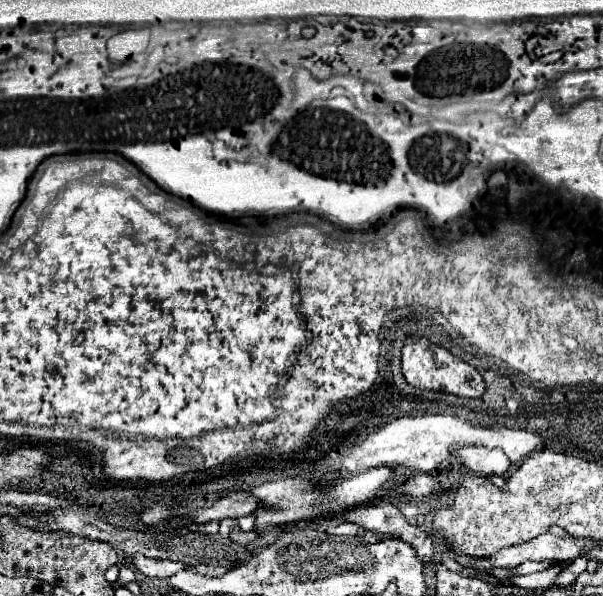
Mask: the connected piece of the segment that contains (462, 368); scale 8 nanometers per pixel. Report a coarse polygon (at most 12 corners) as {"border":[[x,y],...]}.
{"border":[[407,338],[403,374],[415,388],[479,398],[475,366],[425,338]]}

